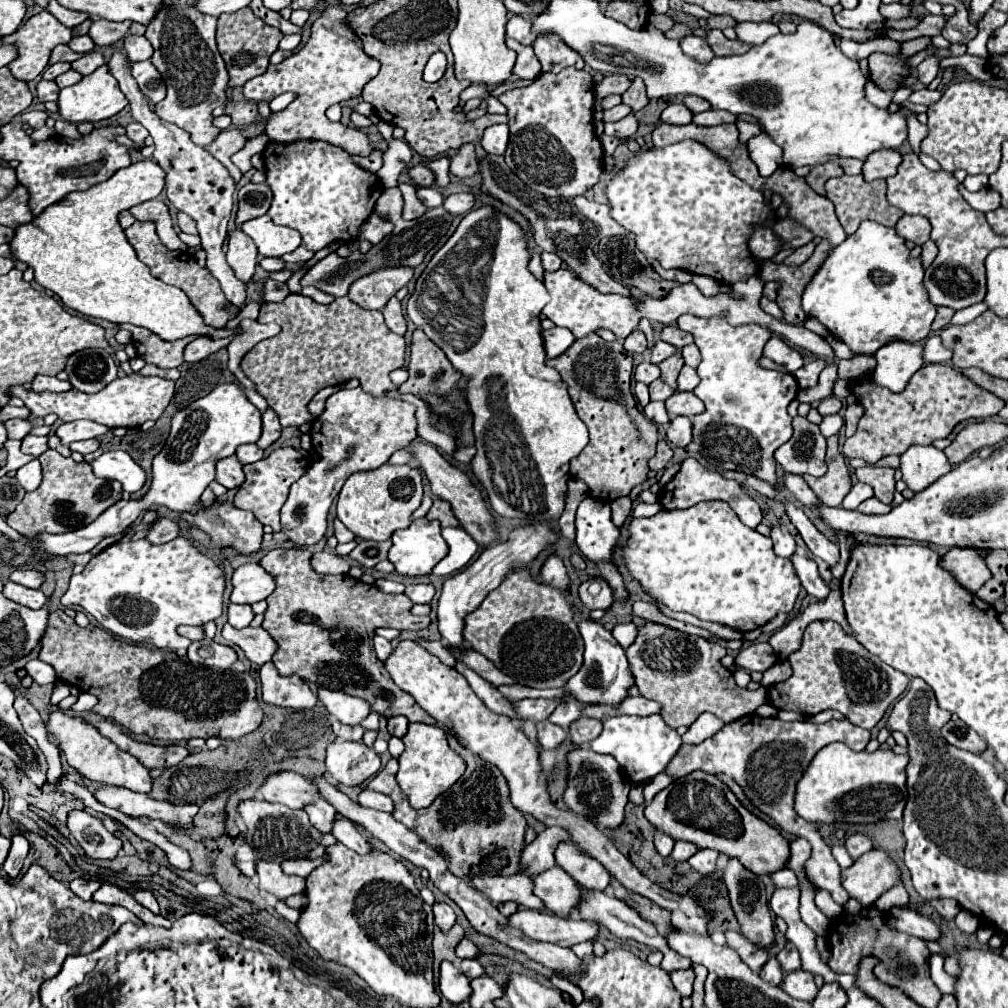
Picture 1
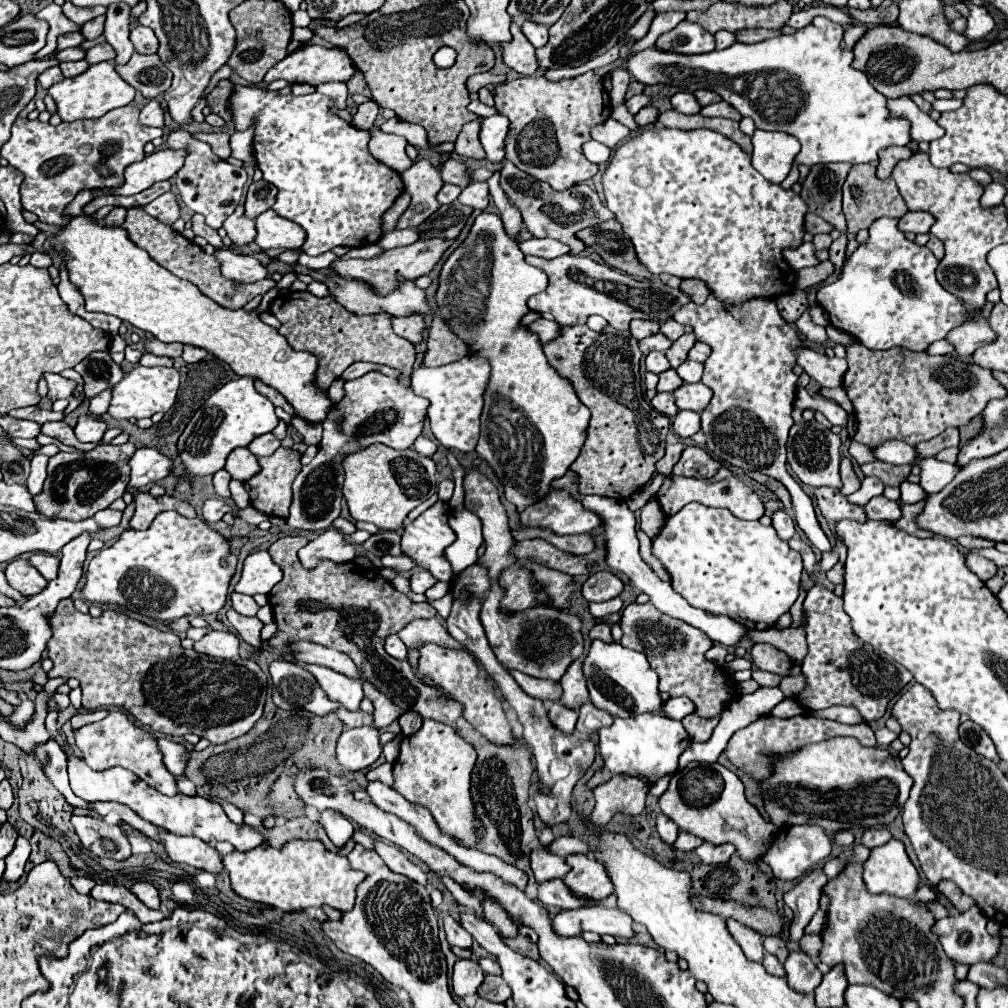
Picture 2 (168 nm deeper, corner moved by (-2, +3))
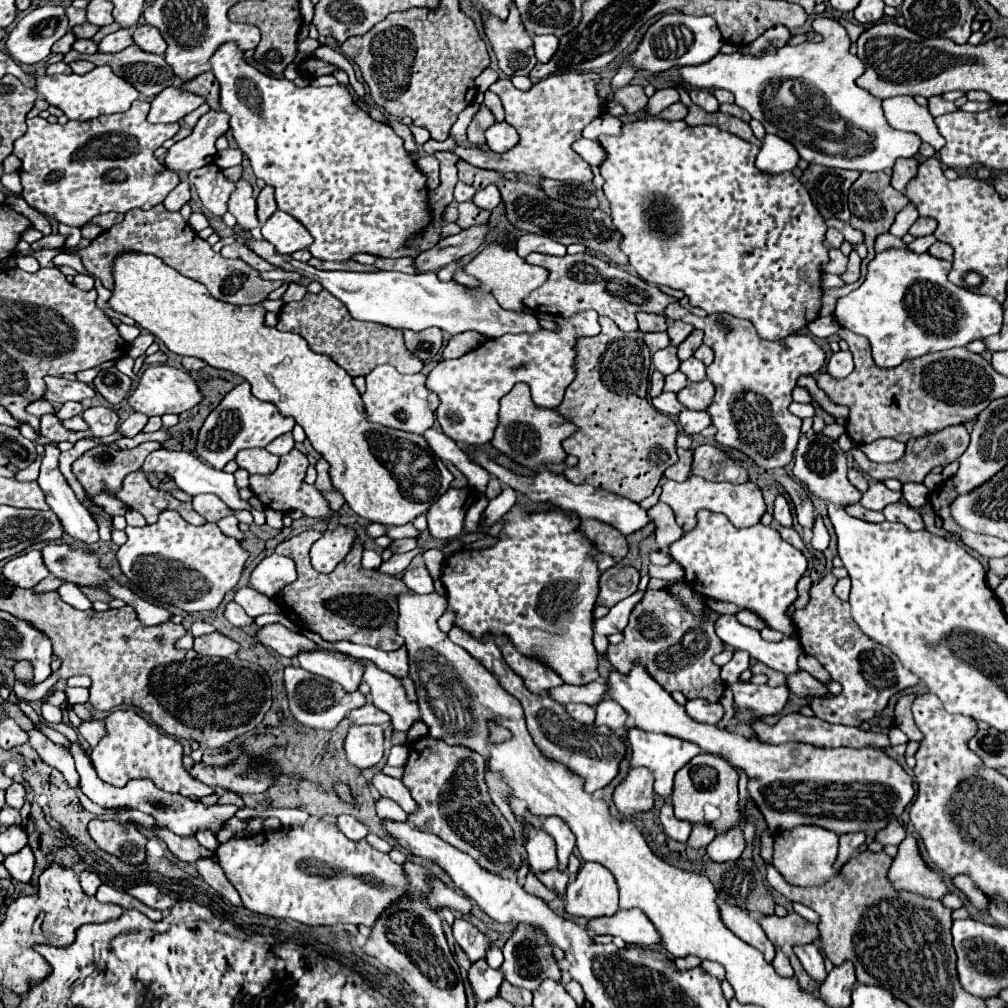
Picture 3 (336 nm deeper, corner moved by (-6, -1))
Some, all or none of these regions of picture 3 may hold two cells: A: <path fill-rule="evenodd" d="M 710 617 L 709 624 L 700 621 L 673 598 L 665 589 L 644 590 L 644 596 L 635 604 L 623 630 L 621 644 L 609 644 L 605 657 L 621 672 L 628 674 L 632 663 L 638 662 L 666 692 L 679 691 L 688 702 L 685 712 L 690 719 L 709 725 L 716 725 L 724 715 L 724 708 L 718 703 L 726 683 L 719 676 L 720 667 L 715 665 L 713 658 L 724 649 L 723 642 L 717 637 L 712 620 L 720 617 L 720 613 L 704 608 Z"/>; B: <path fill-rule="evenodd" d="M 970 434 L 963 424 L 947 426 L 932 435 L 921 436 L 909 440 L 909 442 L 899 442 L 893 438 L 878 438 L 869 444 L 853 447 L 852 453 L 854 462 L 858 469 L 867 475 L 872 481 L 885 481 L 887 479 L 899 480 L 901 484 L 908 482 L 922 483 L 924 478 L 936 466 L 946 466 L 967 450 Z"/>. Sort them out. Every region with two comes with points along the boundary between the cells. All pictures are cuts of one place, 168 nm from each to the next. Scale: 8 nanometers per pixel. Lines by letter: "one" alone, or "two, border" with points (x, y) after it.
A: two, border (688, 700), (701, 697), (717, 703)
B: two, border (906, 443), (905, 451), (899, 459), (884, 463), (872, 461), (859, 446)

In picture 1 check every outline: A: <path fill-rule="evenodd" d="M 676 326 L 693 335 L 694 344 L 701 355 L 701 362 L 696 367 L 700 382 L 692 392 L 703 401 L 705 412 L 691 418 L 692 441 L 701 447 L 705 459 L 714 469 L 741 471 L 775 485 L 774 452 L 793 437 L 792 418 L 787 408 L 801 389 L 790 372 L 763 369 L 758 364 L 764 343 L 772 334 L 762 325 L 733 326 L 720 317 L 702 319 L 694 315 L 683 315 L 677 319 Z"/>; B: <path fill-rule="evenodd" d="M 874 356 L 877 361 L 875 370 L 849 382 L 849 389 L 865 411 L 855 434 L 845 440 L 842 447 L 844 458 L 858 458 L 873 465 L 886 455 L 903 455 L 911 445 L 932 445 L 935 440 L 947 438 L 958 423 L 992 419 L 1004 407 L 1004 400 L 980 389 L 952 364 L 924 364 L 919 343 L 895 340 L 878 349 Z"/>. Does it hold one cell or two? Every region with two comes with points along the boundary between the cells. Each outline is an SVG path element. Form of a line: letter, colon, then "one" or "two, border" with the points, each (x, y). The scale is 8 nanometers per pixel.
A: one
B: two, border (924, 364), (900, 391), (893, 391), (873, 383), (869, 378), (870, 374)

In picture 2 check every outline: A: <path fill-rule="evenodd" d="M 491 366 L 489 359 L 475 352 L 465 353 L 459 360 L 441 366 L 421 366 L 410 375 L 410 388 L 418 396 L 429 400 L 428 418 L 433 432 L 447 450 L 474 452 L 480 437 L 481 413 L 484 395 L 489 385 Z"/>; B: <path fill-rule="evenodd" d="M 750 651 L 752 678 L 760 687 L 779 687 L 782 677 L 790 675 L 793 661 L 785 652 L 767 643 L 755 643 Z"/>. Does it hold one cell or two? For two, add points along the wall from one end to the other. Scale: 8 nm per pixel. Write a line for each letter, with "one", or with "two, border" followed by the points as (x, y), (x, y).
A: one
B: two, border (753, 667), (764, 669), (781, 677)

